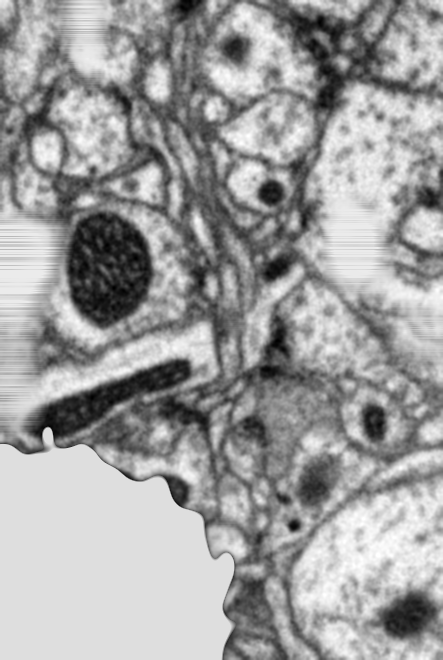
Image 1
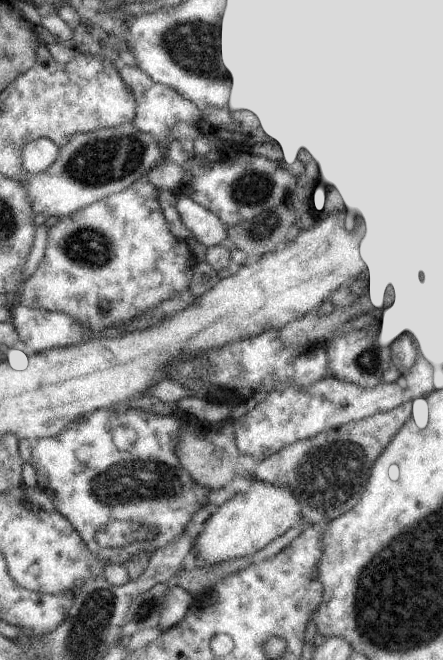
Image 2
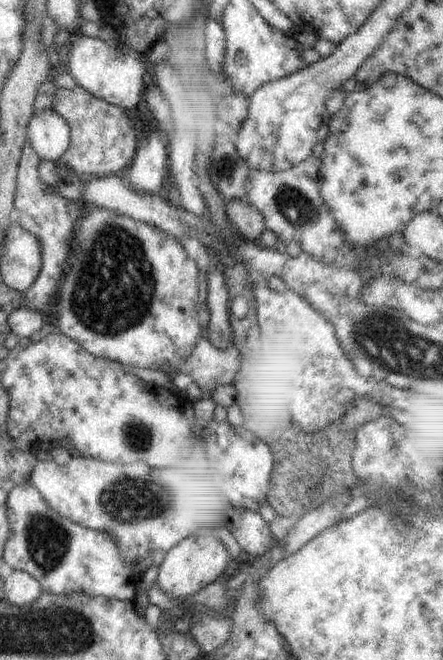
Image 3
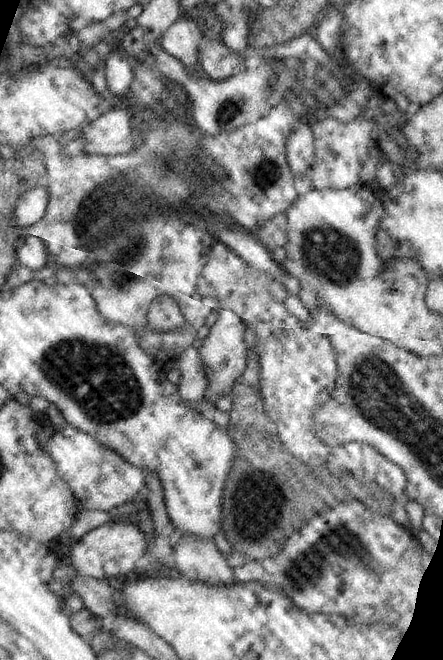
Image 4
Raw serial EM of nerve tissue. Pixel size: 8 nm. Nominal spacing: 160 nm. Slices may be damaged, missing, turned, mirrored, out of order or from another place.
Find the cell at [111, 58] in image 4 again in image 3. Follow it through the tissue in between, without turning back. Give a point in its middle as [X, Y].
[47, 135]

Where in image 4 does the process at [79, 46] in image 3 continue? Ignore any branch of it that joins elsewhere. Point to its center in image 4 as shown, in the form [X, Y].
[179, 41]

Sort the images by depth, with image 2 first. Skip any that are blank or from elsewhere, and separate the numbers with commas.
2, 1, 3, 4

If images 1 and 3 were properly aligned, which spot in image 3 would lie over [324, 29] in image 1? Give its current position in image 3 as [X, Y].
[325, 27]

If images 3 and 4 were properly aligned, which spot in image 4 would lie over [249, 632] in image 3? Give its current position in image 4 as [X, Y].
[150, 629]

